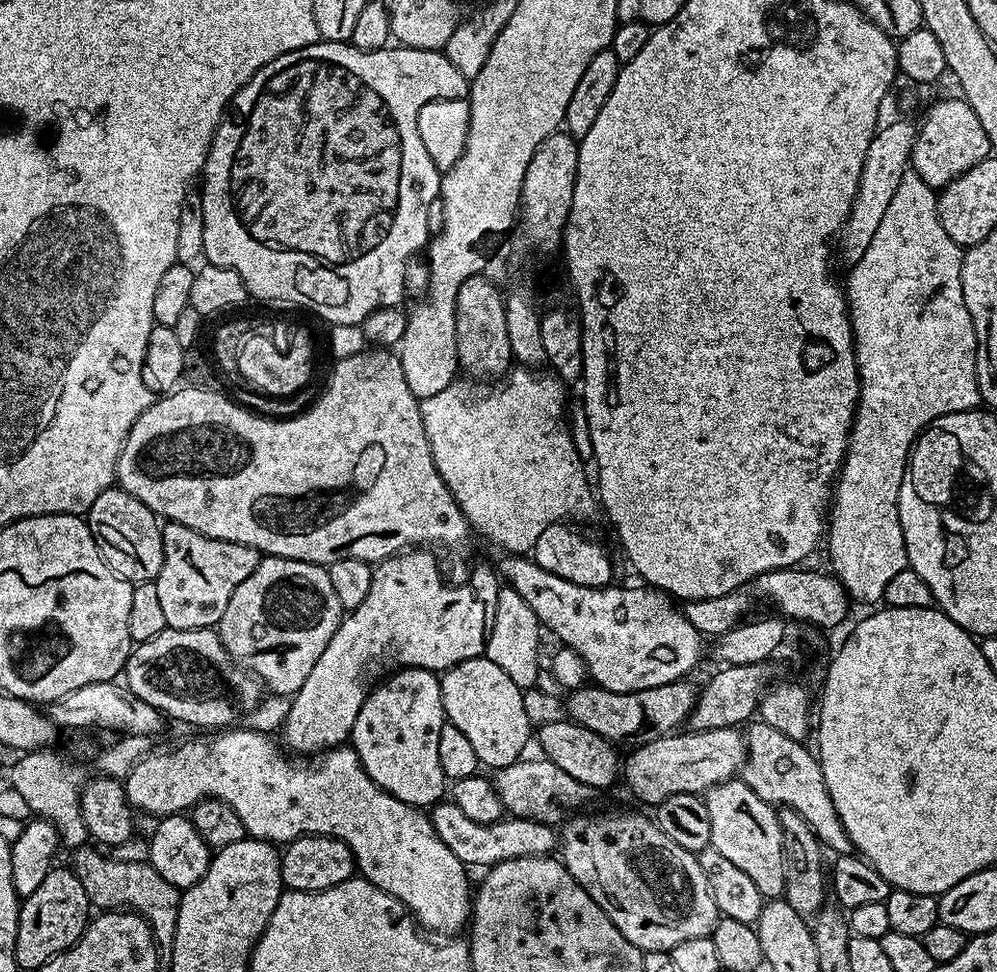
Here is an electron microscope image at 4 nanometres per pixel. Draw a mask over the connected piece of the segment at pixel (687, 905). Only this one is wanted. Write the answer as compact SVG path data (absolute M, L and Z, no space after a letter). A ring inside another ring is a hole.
M592 812L589 816L580 816L584 814L576 814L573 820L565 819L563 821L564 829L561 827L558 832L558 852L562 857L562 862L566 866L566 870L574 877L582 886L582 890L586 890L586 894L590 894L590 898L594 898L594 902L598 902L598 906L610 918L610 922L614 922L614 926L618 926L620 933L628 939L635 948L641 952L667 952L671 953L674 946L678 946L682 942L686 942L690 938L702 938L703 936L711 936L712 931L716 929L716 921L721 919L720 911L716 908L714 898L708 892L706 886L706 878L702 875L702 866L698 866L696 861L697 853L690 850L682 850L682 846L678 846L678 842L674 842L670 838L666 838L666 834L662 834L662 830L656 825L655 819L639 816L636 812Z

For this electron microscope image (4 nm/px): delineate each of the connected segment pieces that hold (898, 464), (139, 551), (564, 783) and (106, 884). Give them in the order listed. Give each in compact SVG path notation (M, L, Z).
M911 170L902 174L902 182L898 182L898 191L894 198L890 198L890 207L878 225L878 231L874 238L870 238L870 246L866 246L866 254L858 263L851 265L846 283L846 295L848 297L848 315L852 317L852 339L856 341L856 365L860 375L860 401L856 404L856 418L852 421L852 432L848 436L848 449L844 451L844 463L838 473L838 479L834 484L834 503L830 508L830 523L826 528L826 548L828 544L828 556L832 559L831 571L840 580L849 597L853 601L861 600L864 604L872 604L883 601L886 585L890 578L894 578L904 568L908 567L908 555L904 545L904 535L900 525L900 511L898 510L898 498L902 490L902 478L908 465L908 457L917 436L928 425L942 418L946 414L955 412L970 412L981 407L980 391L978 390L978 374L976 373L976 331L974 322L970 318L970 310L966 310L966 302L962 294L962 262L964 252L960 245L955 244L942 230L942 222L938 218L936 209L937 193L929 184L922 182L917 172Z
M113 486L102 490L102 494L94 498L87 510L86 519L88 529L103 545L104 558L112 572L133 585L155 581L164 561L162 524L155 512L125 488Z
M545 758L528 759L515 760L510 766L506 766L502 770L504 806L509 813L513 812L513 814L511 813L513 817L520 816L519 818L556 822L556 819L558 819L557 821L561 819L560 804L568 803L570 807L576 808L572 810L580 810L583 809L580 807L591 796L594 796L593 789L583 785L582 782L575 781L565 771L560 770L554 762Z
M85 844L73 853L73 871L83 889L86 890L89 905L100 910L120 910L127 906L141 914L148 914L151 908L159 904L168 904L174 895L174 889L158 870L154 870L151 863L141 860L116 860L112 856L104 857L91 845Z

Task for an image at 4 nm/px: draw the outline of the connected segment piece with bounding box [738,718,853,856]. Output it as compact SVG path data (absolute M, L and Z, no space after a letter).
M759 718L753 719L747 728L743 733L747 756L738 773L739 779L768 804L798 810L798 814L806 818L810 830L829 853L832 851L836 856L849 855L853 851L850 834L846 834L846 826L842 826L842 818L838 818L838 810L834 810L834 802L826 790L820 762L813 749L811 752L804 748L808 746L801 741L786 738L782 730L766 726L766 722Z

